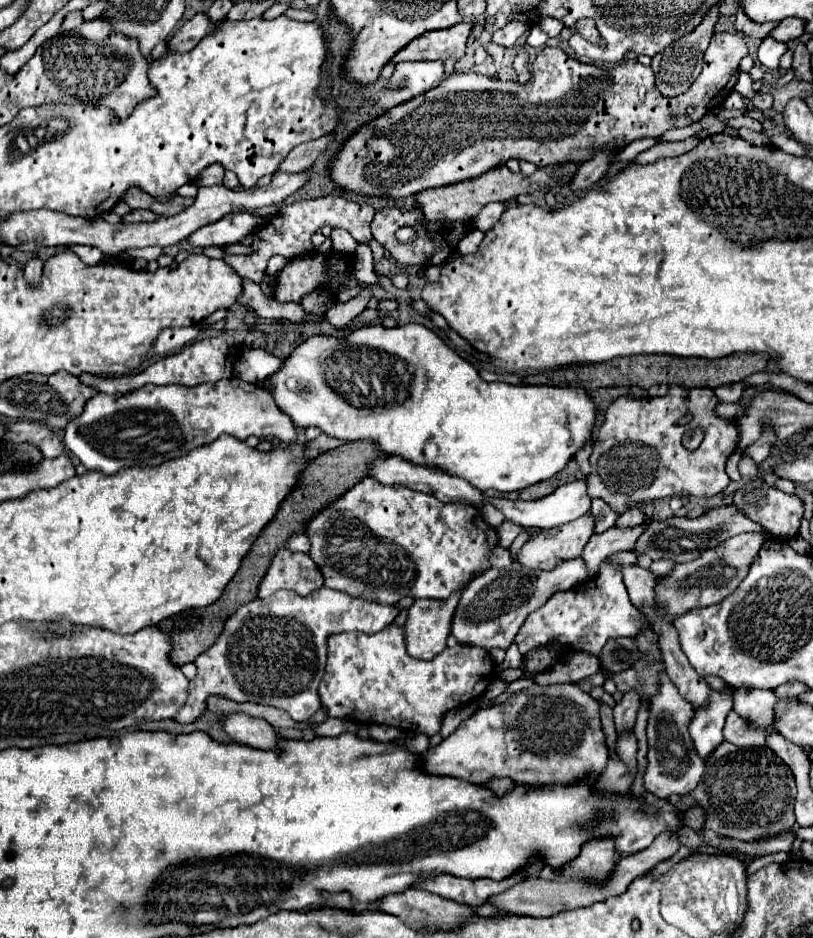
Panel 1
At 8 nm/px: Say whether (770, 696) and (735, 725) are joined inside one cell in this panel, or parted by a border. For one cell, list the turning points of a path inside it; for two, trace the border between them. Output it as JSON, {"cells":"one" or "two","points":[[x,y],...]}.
{"cells":"two","points":[[733,710],[736,711],[738,715],[741,715],[742,719],[745,719],[754,729],[764,730],[767,729],[770,725],[773,725]]}

